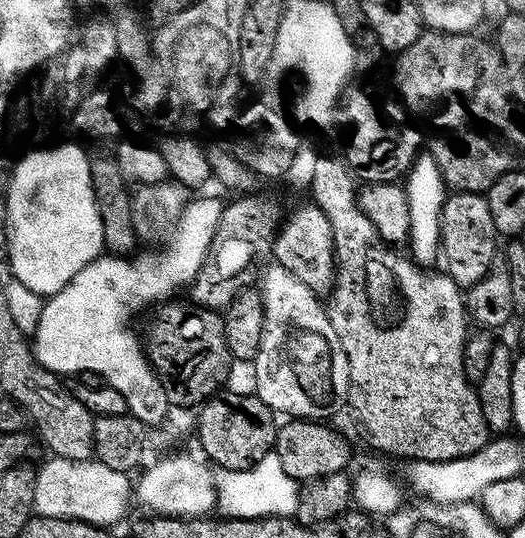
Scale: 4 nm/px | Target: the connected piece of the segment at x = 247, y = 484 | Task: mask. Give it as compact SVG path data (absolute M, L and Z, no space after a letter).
M272 451L248 470L225 470L216 468L213 473L218 492L218 506L224 516L233 519L263 519L266 515L294 516L297 509L299 483L289 477L281 461Z

